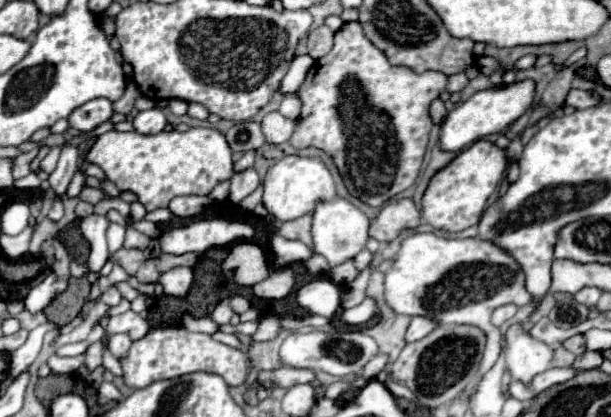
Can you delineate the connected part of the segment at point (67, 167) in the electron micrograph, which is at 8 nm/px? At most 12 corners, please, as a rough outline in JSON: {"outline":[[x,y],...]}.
{"outline":[[64,145],[50,173],[54,189],[66,191],[76,169],[78,149]]}

